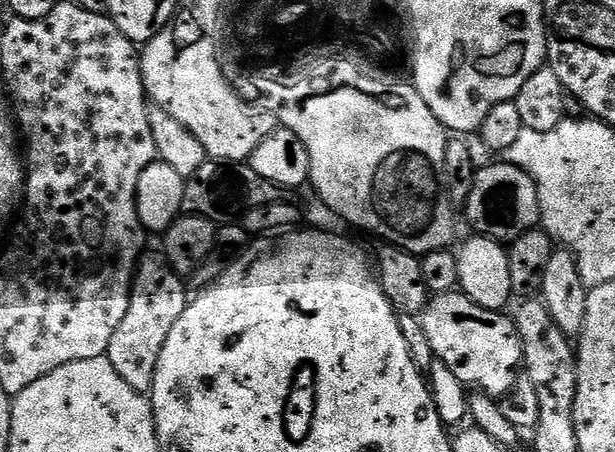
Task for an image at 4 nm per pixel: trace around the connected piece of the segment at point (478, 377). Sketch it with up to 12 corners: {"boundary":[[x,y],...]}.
{"boundary":[[463,292],[419,319],[433,357],[504,398],[524,363],[516,321]]}

